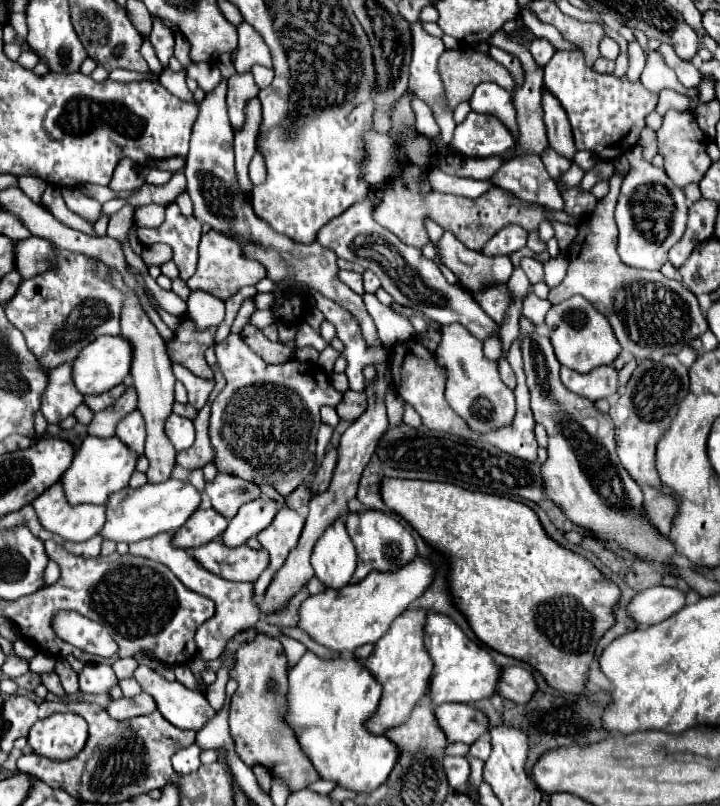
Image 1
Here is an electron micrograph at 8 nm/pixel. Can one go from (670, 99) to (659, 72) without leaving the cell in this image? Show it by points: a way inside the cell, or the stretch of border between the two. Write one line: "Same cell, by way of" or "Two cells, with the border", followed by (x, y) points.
Two cells, with the border (659, 93), (660, 90), (672, 89), (676, 92), (682, 93), (684, 96), (689, 96), (690, 100), (694, 101), (696, 104)

